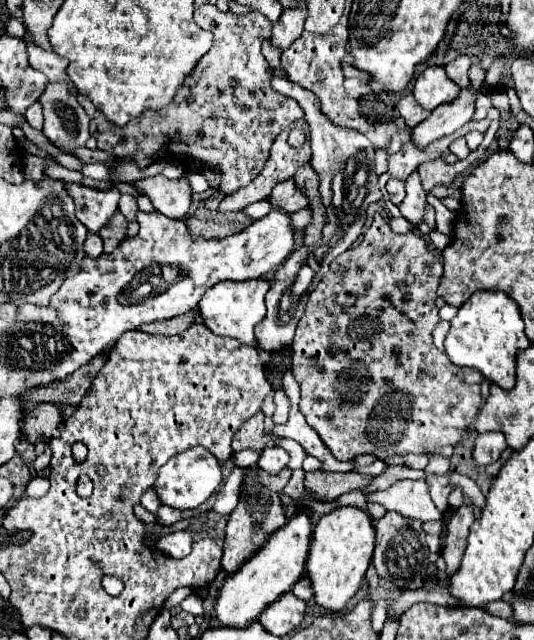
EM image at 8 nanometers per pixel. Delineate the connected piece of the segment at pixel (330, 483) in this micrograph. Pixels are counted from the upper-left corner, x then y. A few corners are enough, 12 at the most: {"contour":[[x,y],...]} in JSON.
{"contour":[[305,473],[317,501],[335,501],[371,483],[369,475]]}

